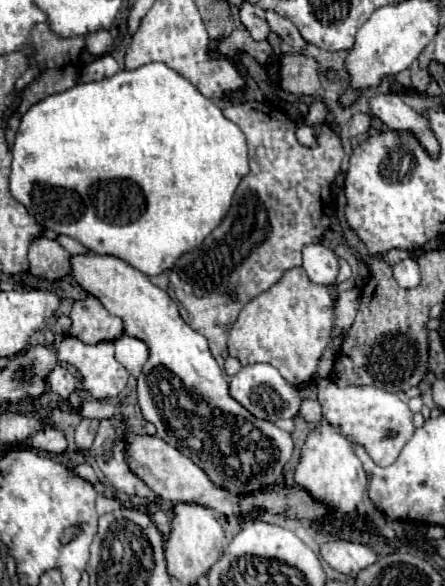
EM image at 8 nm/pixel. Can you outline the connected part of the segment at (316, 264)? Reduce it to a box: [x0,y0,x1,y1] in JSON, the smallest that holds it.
[302,242,338,286]

